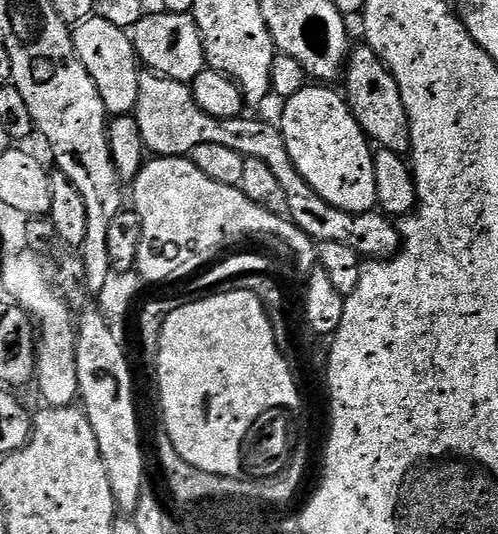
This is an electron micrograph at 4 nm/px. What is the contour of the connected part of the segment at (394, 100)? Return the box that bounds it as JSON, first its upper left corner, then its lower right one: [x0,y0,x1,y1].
[341,45,411,156]

